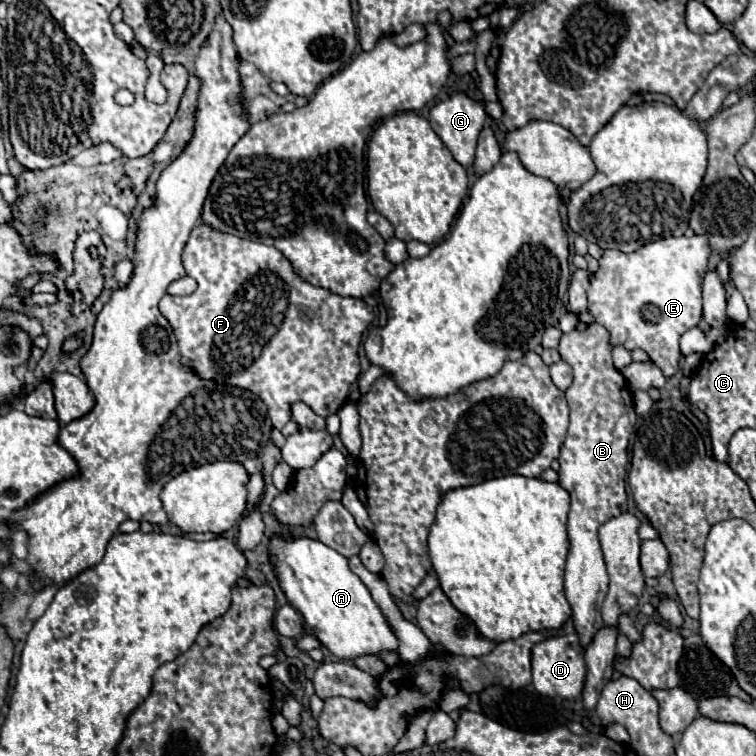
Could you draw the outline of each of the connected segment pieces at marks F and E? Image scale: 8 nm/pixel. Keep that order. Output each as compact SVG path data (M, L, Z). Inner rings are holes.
M197 225L191 231L189 241L183 249L183 267L185 267L187 275L191 275L199 283L197 291L193 295L187 295L187 297L163 297L159 301L159 309L161 309L161 315L169 321L171 329L173 329L173 333L177 337L177 345L181 349L181 361L185 361L185 365L189 369L193 369L201 379L223 381L227 385L257 393L257 397L261 397L261 401L267 405L271 423L277 429L281 429L291 419L291 405L297 403L297 401L307 403L321 417L329 417L329 415L339 411L339 407L347 401L351 385L359 379L358 349L362 335L367 330L367 325L371 323L371 319L373 319L373 309L363 299L357 299L357 297L345 297L343 299L341 295L335 295L327 289L313 287L313 285L299 279L299 275L293 271L289 261L275 247L267 247L263 243L255 243L255 241L249 241L249 239L227 235L227 233L221 233L221 231L217 231L213 227L207 227L207 225Z
M701 235L665 237L633 253L607 249L587 291L589 313L609 331L609 347L643 349L671 377L679 369L679 337L701 321L701 283L707 271L709 245Z

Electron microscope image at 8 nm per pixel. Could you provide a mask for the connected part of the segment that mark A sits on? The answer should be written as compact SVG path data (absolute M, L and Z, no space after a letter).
M273 535L267 543L269 559L273 565L273 573L279 581L281 591L289 599L289 603L303 615L305 623L313 629L313 635L337 657L341 659L353 659L365 653L379 653L385 649L397 649L397 637L393 629L387 625L381 609L375 605L369 589L361 583L361 579L349 569L347 559L337 553L335 549L327 547L321 541L309 539L309 537L297 537L297 539L283 539L281 535Z

